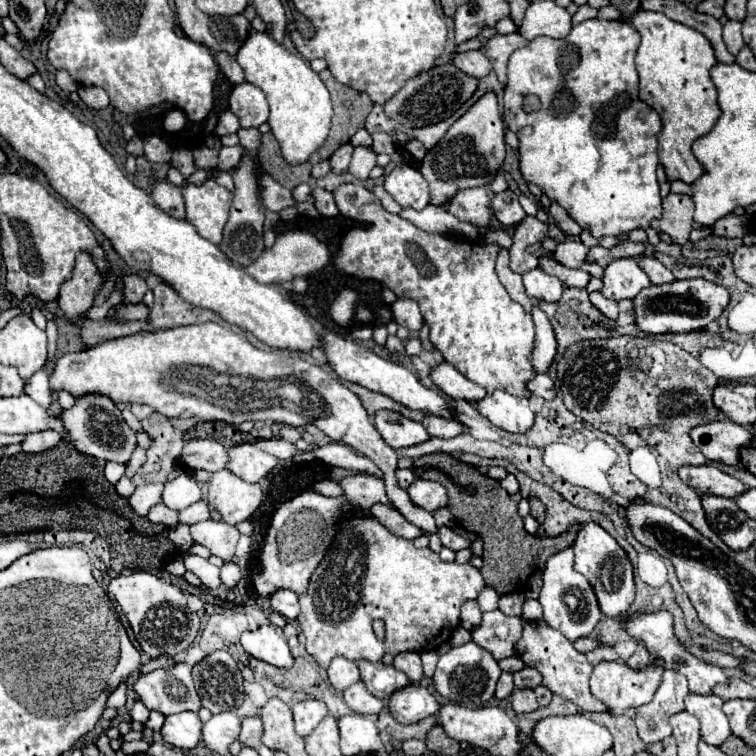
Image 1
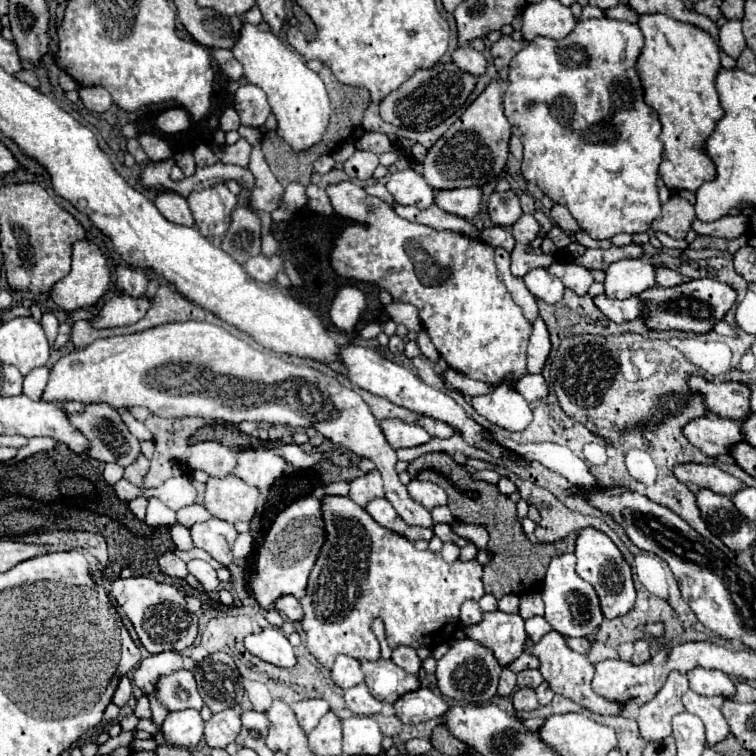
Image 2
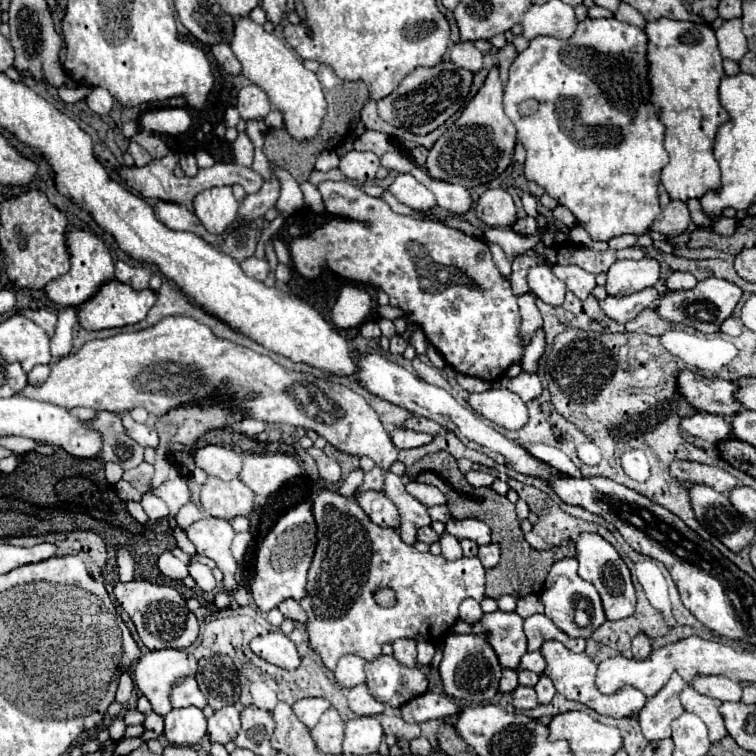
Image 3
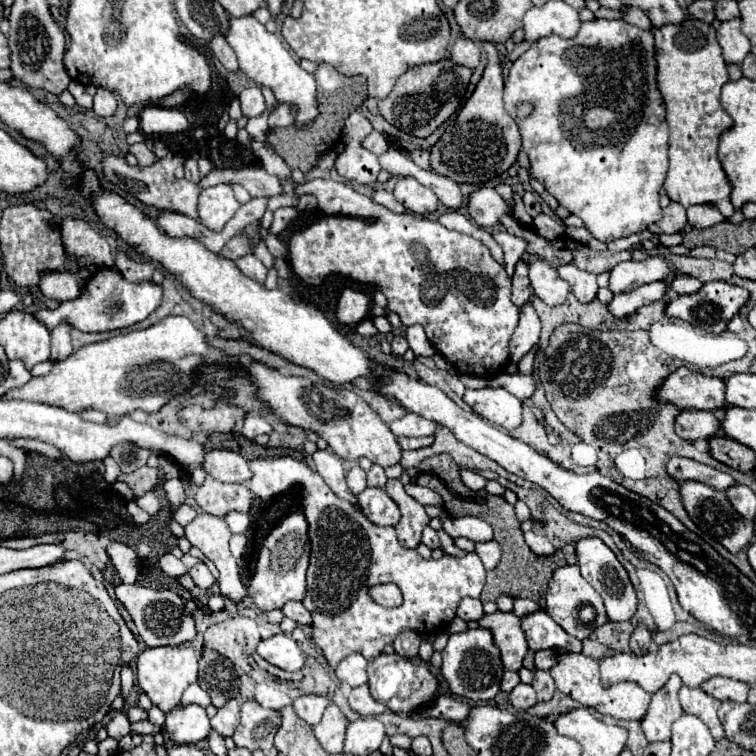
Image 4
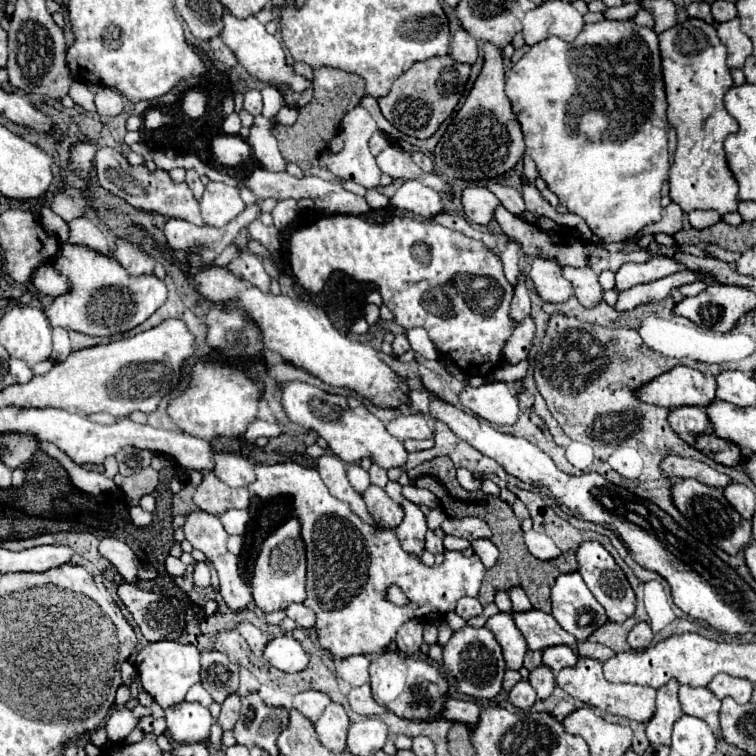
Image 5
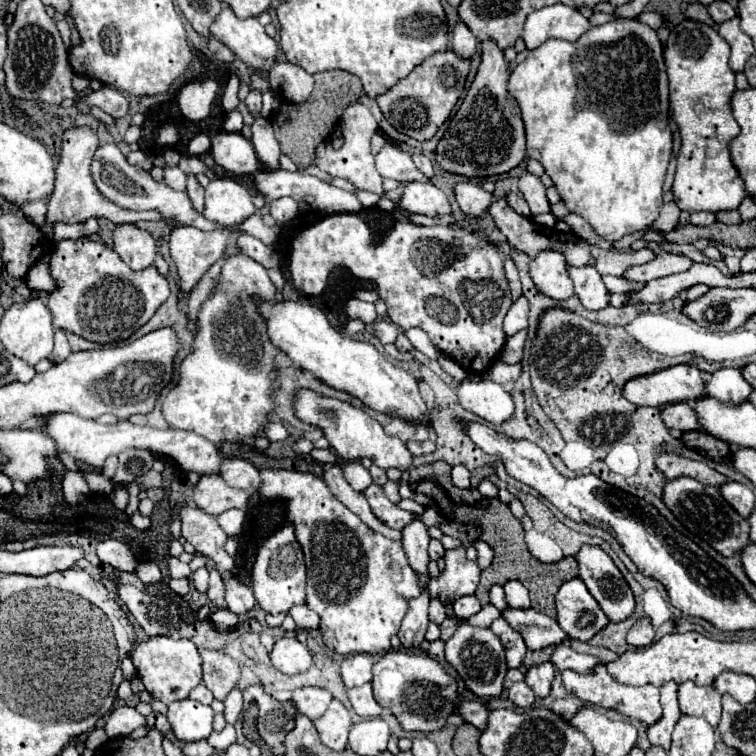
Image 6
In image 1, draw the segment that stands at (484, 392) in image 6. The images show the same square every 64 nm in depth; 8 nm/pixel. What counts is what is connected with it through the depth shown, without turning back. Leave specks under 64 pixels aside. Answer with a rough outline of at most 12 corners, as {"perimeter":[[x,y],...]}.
{"perimeter":[[496,390],[476,410],[506,432],[534,424],[528,398]]}

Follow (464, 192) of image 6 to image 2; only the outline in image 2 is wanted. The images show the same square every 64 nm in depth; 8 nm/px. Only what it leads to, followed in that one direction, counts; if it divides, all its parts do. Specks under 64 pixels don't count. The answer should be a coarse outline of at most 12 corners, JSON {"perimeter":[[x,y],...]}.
{"perimeter":[[512,190],[492,192],[486,210],[496,226],[512,226],[522,216]]}

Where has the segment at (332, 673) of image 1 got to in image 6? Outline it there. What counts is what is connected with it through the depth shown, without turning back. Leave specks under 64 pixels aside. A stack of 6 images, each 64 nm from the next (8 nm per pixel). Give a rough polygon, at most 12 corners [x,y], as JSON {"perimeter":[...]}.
{"perimeter":[[352,654],[340,662],[348,688],[372,680],[374,658]]}

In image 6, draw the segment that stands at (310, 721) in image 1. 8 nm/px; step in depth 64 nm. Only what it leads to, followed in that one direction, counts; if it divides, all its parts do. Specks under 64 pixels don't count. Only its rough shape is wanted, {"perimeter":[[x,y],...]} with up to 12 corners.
{"perimeter":[[316,686],[298,688],[292,702],[310,720],[326,712],[332,694]]}

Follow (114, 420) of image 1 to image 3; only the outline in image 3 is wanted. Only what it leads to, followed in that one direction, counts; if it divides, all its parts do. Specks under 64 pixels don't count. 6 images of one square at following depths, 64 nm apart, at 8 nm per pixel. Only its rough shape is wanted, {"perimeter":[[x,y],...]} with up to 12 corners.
{"perimeter":[[98,412],[88,422],[104,432],[104,460],[124,470],[144,462],[144,448],[122,434],[118,414]]}

